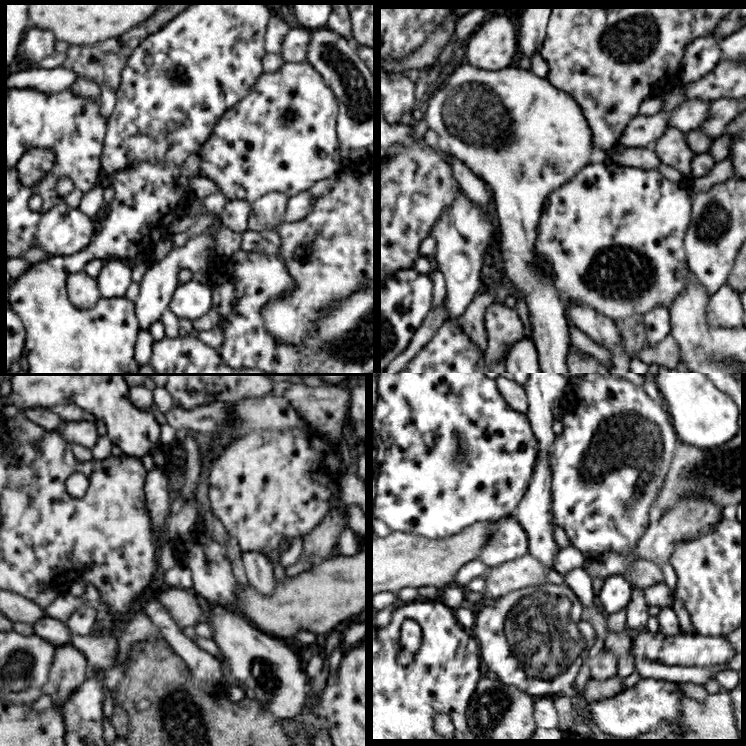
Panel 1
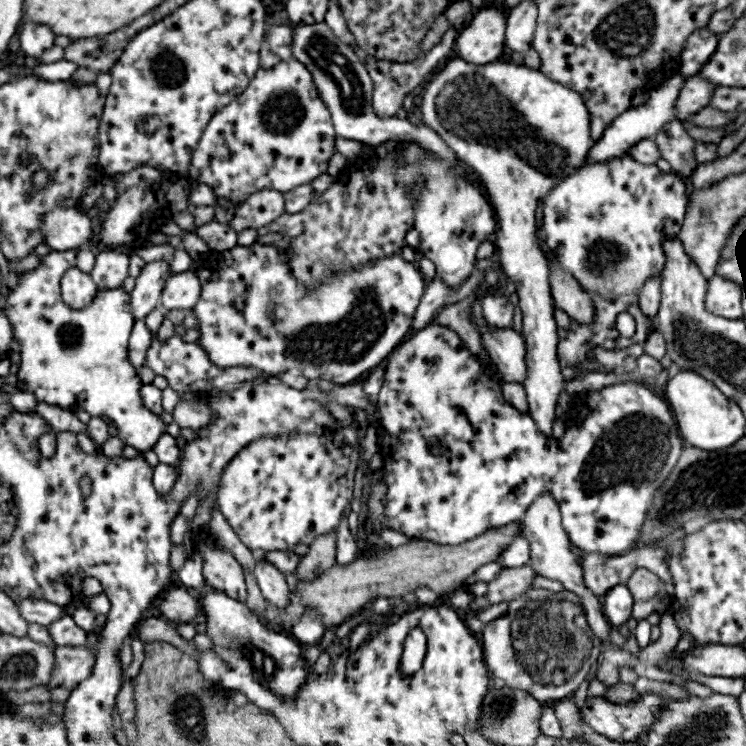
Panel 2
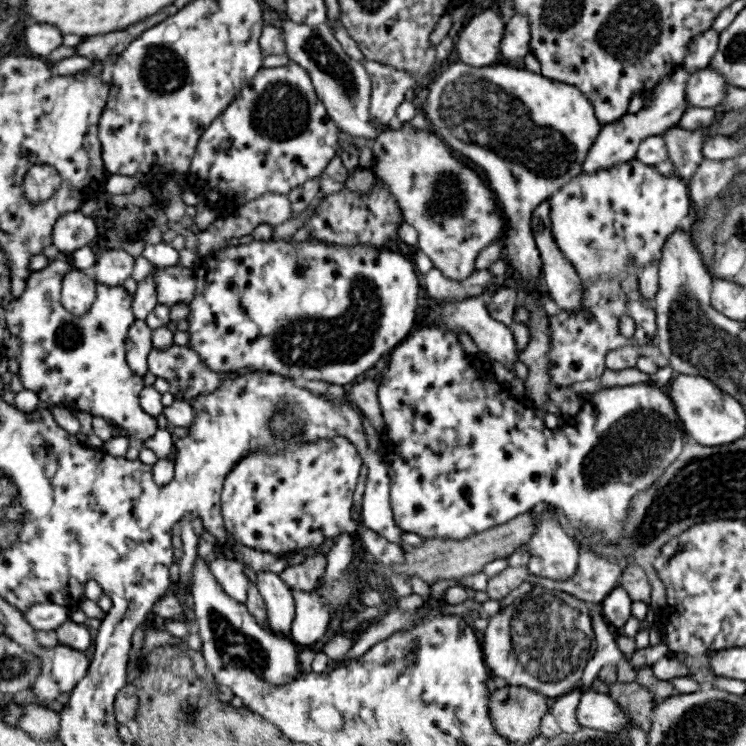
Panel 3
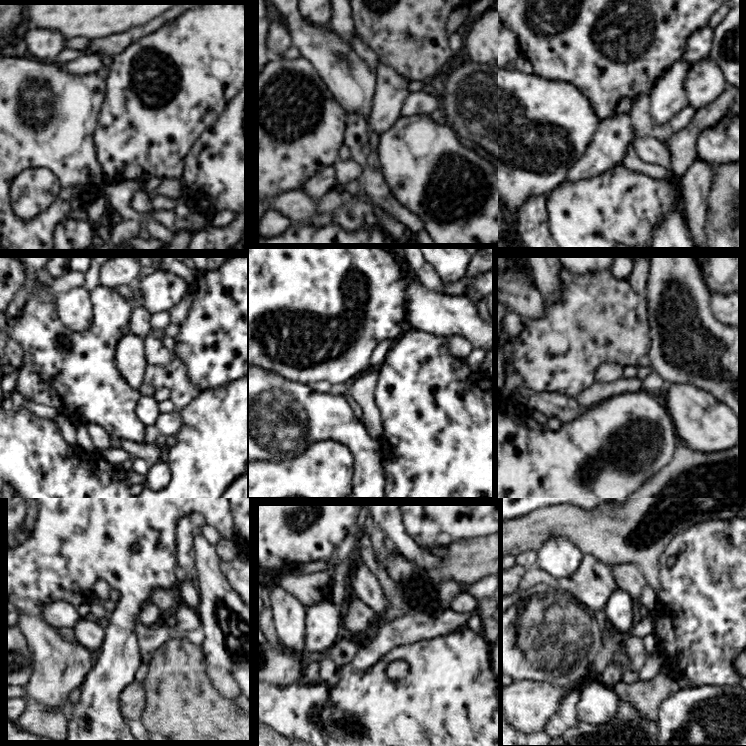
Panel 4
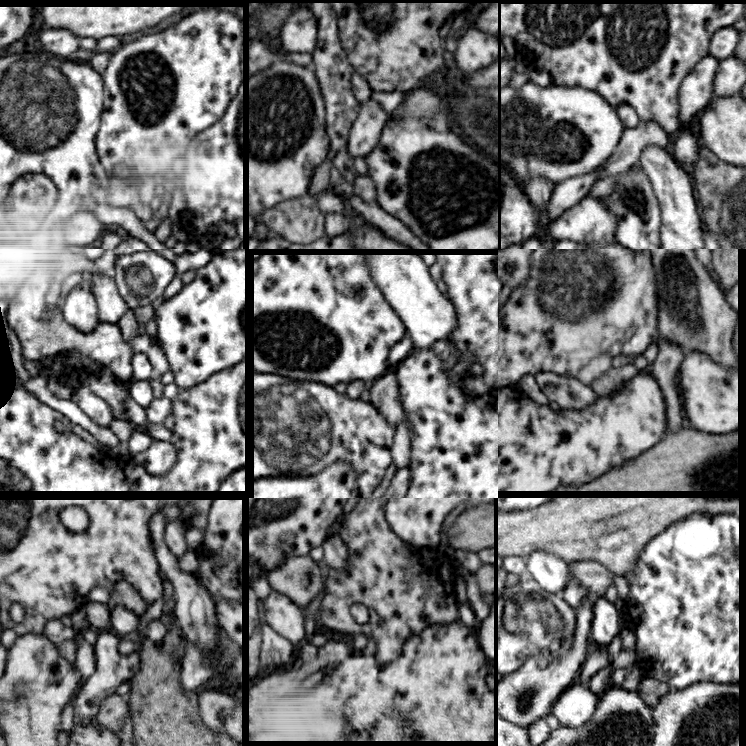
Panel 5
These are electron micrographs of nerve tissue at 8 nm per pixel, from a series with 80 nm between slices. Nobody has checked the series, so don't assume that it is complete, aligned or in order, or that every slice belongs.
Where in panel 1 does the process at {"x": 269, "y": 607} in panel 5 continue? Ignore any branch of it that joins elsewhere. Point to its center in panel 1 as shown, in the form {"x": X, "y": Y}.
{"x": 258, "y": 572}

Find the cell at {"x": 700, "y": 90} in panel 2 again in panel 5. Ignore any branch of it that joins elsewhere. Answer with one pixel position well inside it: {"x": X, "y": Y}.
{"x": 732, "y": 74}

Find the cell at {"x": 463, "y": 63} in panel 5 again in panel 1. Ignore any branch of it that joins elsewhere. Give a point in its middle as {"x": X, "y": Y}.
{"x": 493, "y": 48}

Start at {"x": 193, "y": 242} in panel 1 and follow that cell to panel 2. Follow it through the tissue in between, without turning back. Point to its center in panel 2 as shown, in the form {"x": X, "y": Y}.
{"x": 145, "y": 295}

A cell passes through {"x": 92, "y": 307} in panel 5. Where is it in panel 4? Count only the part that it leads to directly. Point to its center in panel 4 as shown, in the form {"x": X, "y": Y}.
{"x": 74, "y": 308}

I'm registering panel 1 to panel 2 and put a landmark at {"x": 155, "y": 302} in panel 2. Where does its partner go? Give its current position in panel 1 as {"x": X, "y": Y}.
{"x": 161, "y": 306}

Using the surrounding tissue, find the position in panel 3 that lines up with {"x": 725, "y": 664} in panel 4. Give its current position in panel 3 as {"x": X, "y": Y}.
{"x": 719, "y": 666}

